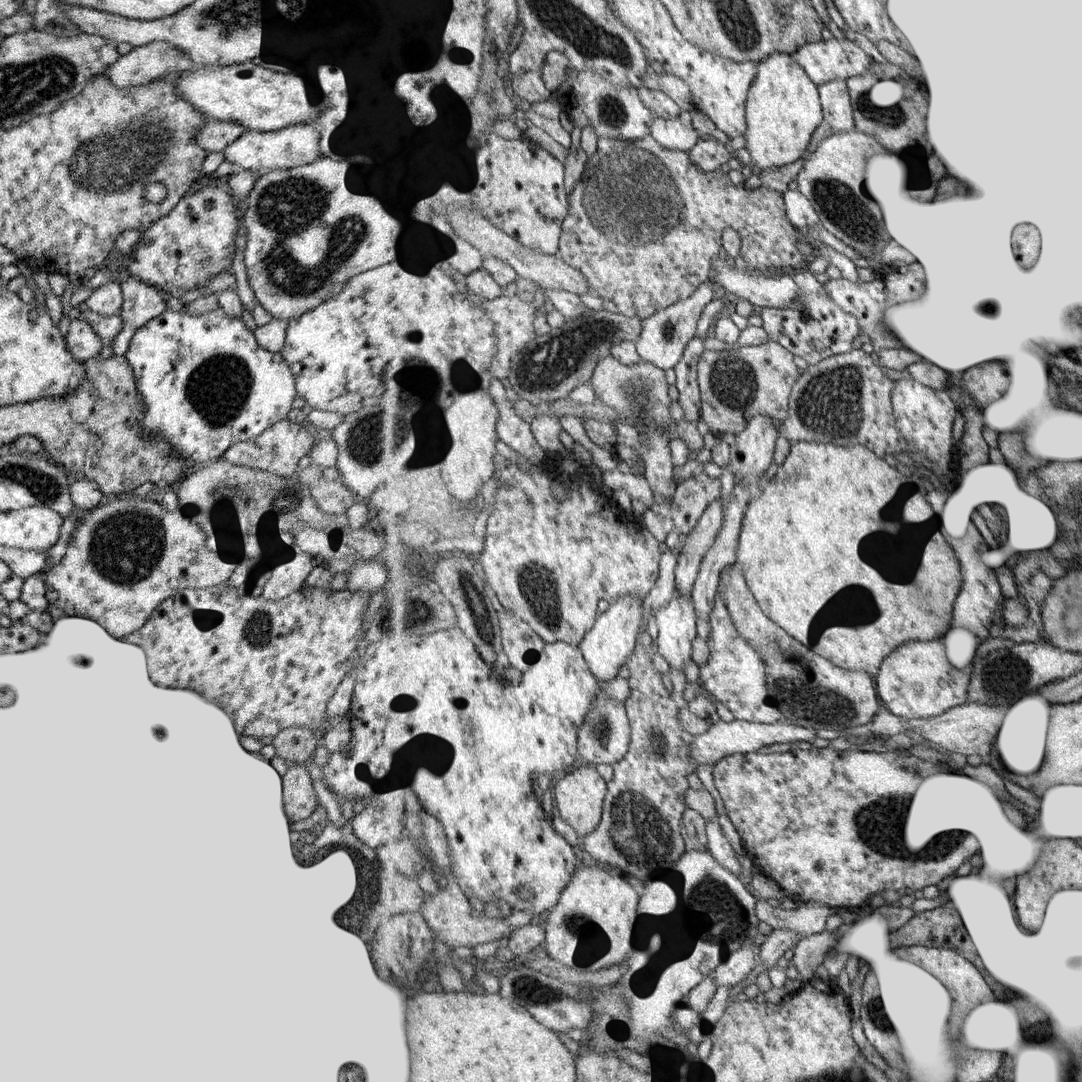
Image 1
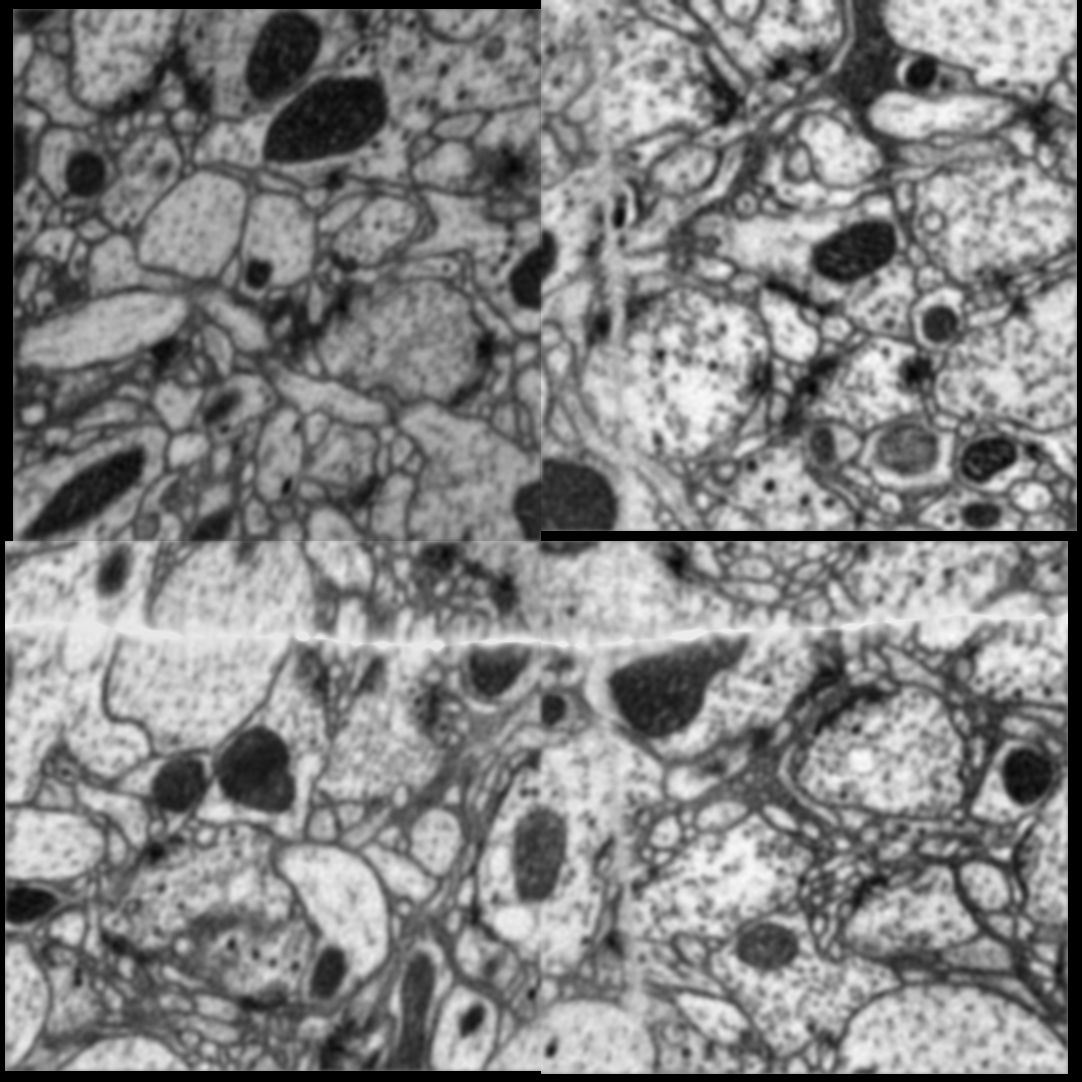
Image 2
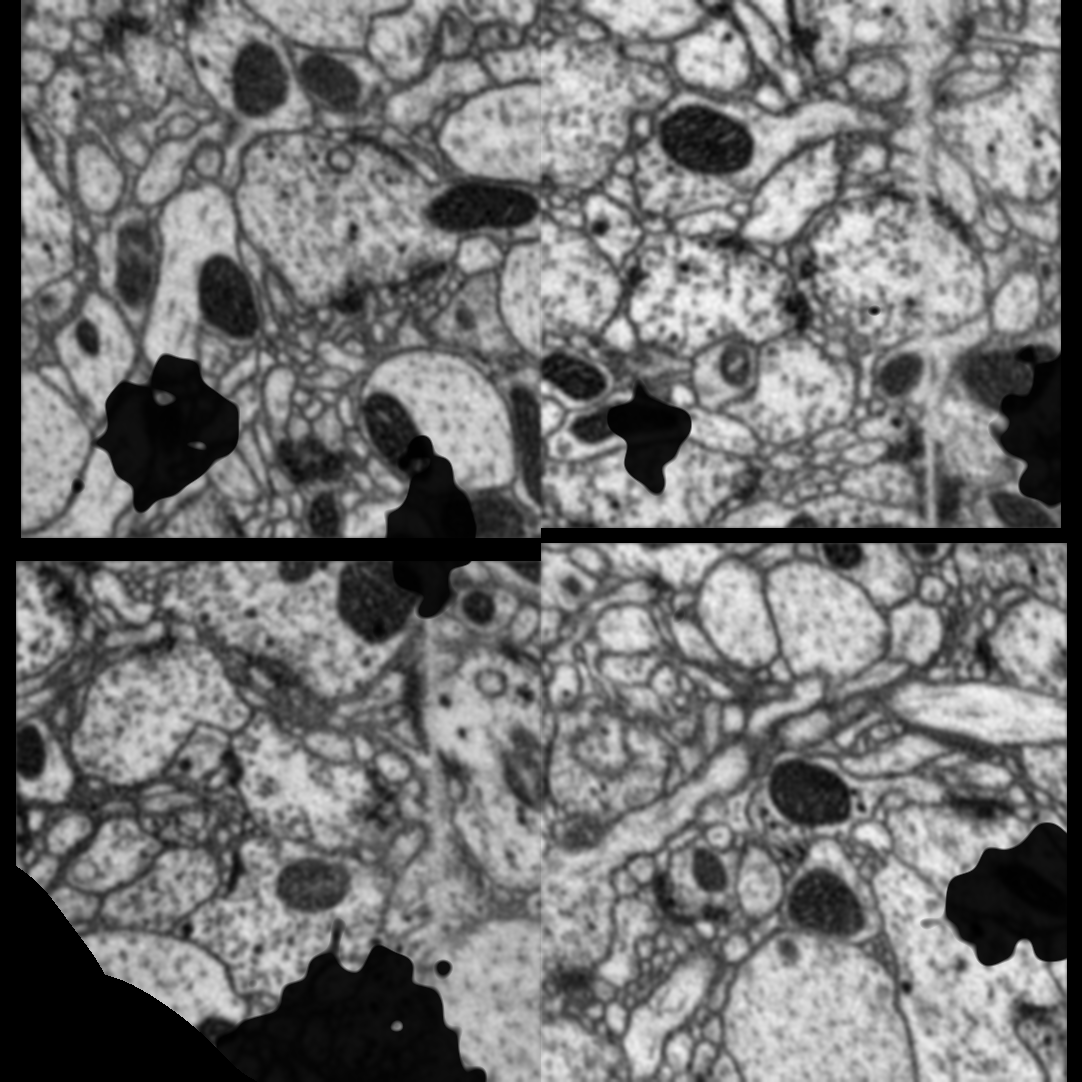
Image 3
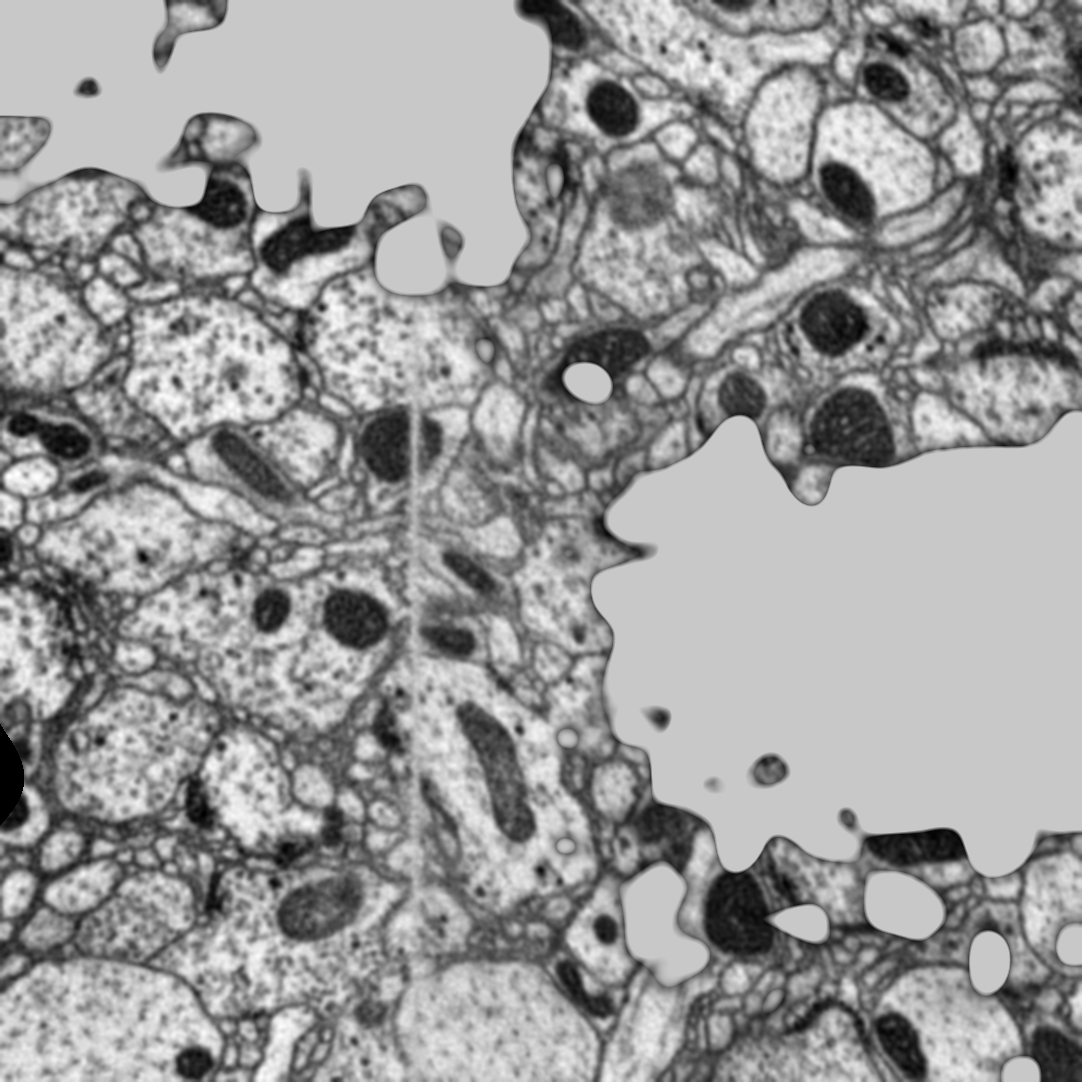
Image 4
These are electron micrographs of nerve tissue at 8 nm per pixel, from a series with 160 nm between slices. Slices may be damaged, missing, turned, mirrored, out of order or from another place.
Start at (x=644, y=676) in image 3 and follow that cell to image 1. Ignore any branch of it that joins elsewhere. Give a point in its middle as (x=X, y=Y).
(x=709, y=155)

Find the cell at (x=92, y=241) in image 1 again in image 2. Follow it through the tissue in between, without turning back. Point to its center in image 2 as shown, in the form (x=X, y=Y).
(x=1004, y=216)

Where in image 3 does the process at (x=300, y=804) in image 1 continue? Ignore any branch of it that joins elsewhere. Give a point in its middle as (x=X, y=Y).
(x=331, y=746)

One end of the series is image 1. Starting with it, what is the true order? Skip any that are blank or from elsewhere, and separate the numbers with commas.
1, 4, 3, 2

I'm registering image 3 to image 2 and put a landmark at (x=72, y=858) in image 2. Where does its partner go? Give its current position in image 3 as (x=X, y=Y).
(x=453, y=155)

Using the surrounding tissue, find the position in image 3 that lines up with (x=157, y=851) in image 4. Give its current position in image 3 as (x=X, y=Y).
(x=177, y=822)

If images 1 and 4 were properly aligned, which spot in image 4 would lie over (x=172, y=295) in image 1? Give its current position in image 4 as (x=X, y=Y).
(x=181, y=279)

